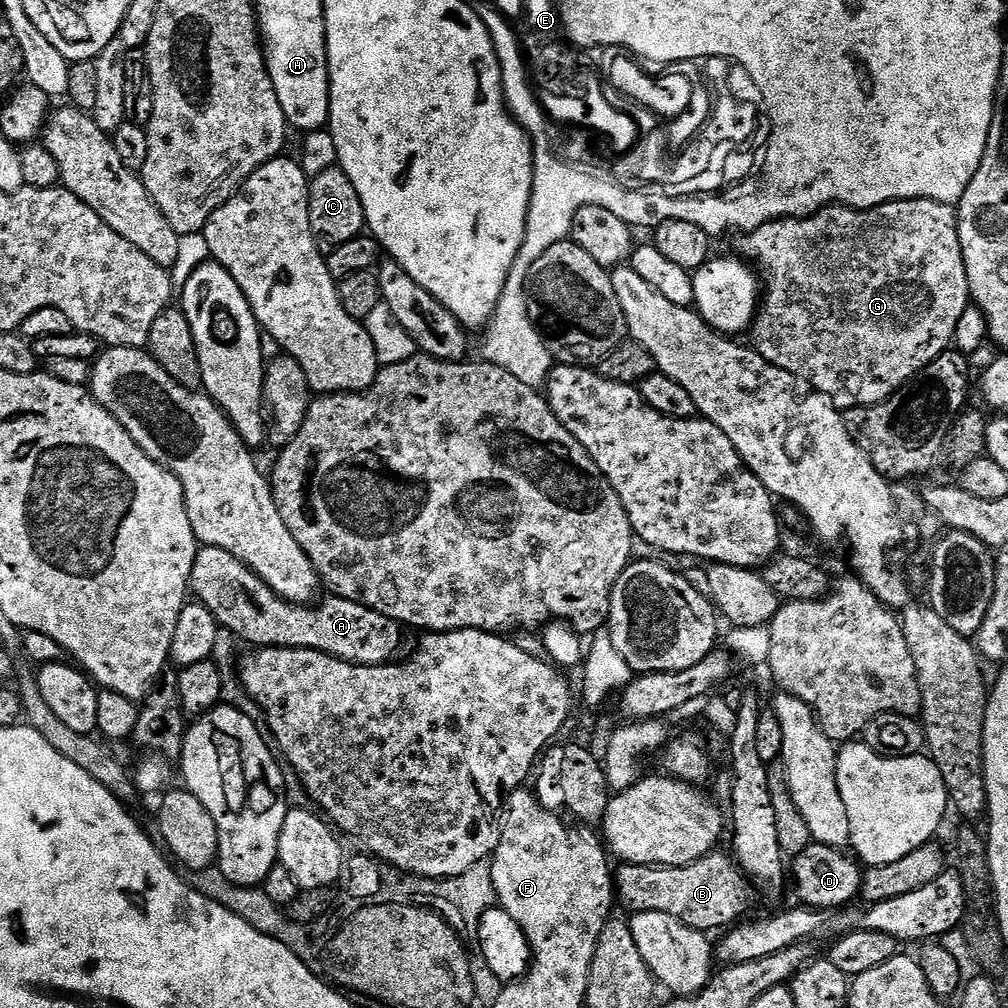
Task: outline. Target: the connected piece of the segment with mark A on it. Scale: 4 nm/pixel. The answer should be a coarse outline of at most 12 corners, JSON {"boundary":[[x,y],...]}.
{"boundary":[[221,548],[190,588],[257,649],[393,663],[405,629],[331,594],[291,604]]}

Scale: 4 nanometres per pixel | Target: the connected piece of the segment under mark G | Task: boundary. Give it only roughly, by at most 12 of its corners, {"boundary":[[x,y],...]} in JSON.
{"boundary":[[829,206],[739,237],[766,362],[841,410],[949,351],[957,209]]}

